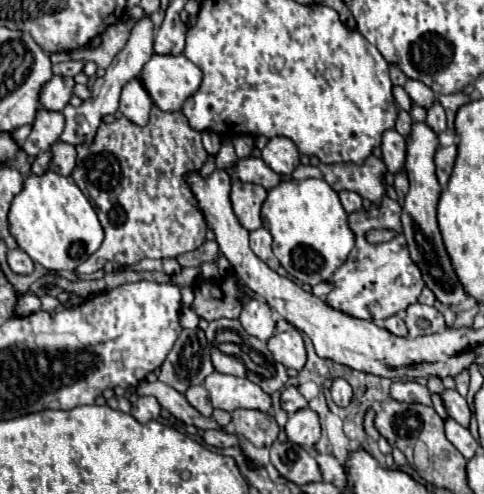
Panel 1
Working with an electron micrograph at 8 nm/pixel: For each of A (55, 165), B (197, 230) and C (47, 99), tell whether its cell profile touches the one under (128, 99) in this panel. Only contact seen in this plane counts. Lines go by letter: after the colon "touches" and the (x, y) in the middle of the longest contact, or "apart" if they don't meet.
A: apart
B: touches (136, 123)
C: apart

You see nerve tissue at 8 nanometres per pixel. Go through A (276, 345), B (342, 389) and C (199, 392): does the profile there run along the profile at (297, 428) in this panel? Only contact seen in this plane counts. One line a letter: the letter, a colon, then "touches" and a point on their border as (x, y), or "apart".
A: apart
B: apart
C: apart

